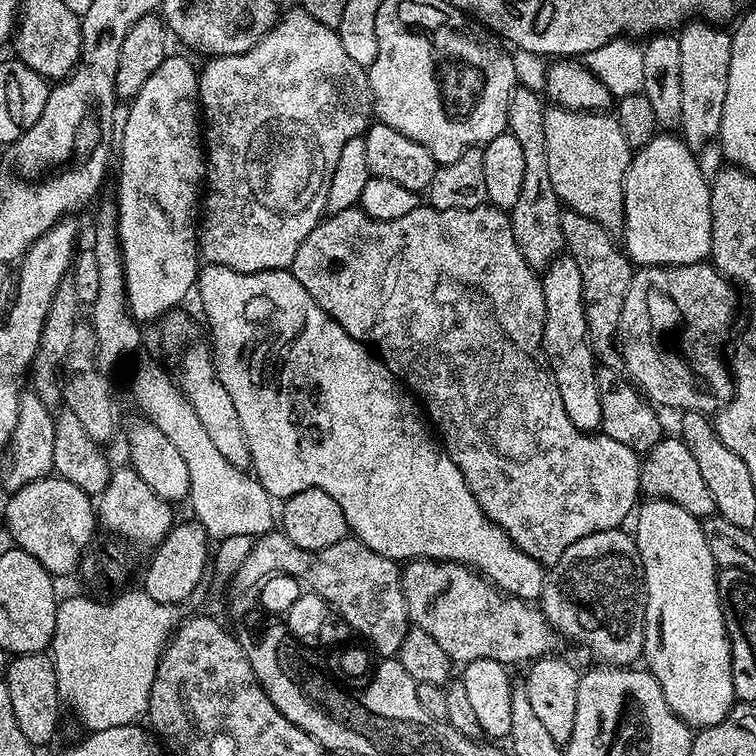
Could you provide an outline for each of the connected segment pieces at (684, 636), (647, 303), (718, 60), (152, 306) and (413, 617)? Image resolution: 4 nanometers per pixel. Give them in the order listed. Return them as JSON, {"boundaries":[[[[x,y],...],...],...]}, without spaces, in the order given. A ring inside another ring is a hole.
{"boundaries":[[[[659,498],[645,499],[643,503],[635,509],[634,521],[635,520],[636,532],[634,531],[634,539],[638,546],[640,565],[644,568],[644,591],[646,593],[644,602],[643,663],[648,663],[645,664],[647,671],[651,672],[653,678],[658,682],[658,686],[662,686],[662,694],[666,698],[670,710],[674,710],[674,714],[678,714],[678,718],[682,718],[684,723],[693,730],[709,728],[718,722],[722,722],[722,718],[726,718],[730,714],[730,710],[733,704],[737,703],[738,697],[734,690],[734,678],[732,677],[732,647],[728,641],[726,622],[722,618],[722,606],[718,598],[718,586],[716,585],[716,574],[718,569],[714,562],[714,554],[710,554],[710,546],[706,546],[704,525],[697,516],[690,514],[686,510],[682,510],[682,506],[678,506],[669,500],[661,500]]],[[[642,266],[642,274],[651,274],[654,280],[638,280],[638,274],[633,271],[628,289],[626,290],[626,302],[622,302],[622,318],[618,318],[618,330],[622,332],[620,359],[622,368],[630,377],[633,384],[640,389],[653,405],[664,408],[680,408],[688,410],[692,404],[692,384],[694,377],[687,361],[677,349],[668,342],[672,334],[672,327],[681,323],[680,311],[676,298],[669,292],[666,286],[666,278],[663,277],[662,268],[645,268]]],[[[697,18],[681,27],[678,35],[680,38],[680,45],[682,46],[682,114],[680,115],[679,131],[682,133],[682,139],[689,148],[693,150],[700,150],[703,144],[708,144],[717,139],[720,135],[720,123],[722,122],[722,106],[726,106],[726,78],[730,74],[730,50],[732,49],[732,37],[726,31],[723,32],[723,27],[717,26],[712,22],[705,22],[703,19]]],[[[173,54],[165,55],[162,66],[158,66],[158,70],[154,70],[154,74],[150,74],[150,78],[146,78],[146,86],[142,86],[142,90],[139,94],[127,105],[128,108],[128,117],[124,120],[124,133],[119,133],[118,136],[118,152],[120,148],[120,177],[116,180],[116,196],[114,195],[114,203],[116,205],[116,233],[120,239],[120,259],[124,262],[124,291],[126,293],[126,299],[130,309],[130,315],[133,320],[137,322],[145,322],[144,320],[153,320],[153,322],[159,321],[163,317],[164,313],[173,309],[175,306],[180,306],[184,299],[188,296],[188,291],[193,291],[196,277],[198,275],[198,228],[194,223],[194,216],[192,220],[192,207],[197,207],[198,197],[202,192],[202,177],[206,172],[206,152],[202,147],[202,109],[198,103],[198,97],[200,94],[200,77],[198,75],[197,65],[192,65],[190,61],[187,60],[184,56],[172,56]]],[[[409,560],[401,567],[400,581],[409,621],[426,630],[457,665],[478,658],[490,658],[505,666],[523,665],[549,655],[558,643],[556,632],[539,607],[501,592],[465,565],[446,560]]]]}

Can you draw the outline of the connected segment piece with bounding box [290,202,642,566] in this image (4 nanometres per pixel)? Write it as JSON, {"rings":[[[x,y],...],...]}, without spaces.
{"rings":[[[487,202],[466,210],[438,210],[431,206],[421,206],[410,210],[410,214],[403,218],[375,220],[359,206],[346,208],[341,212],[325,215],[314,226],[314,230],[310,230],[306,242],[298,246],[298,254],[294,254],[290,270],[294,278],[298,278],[302,286],[306,286],[310,298],[314,298],[314,302],[318,302],[318,306],[322,306],[322,310],[326,310],[326,314],[334,318],[348,336],[353,336],[358,342],[373,349],[396,375],[397,380],[411,389],[417,401],[426,409],[427,419],[438,436],[440,431],[439,439],[444,451],[456,463],[458,470],[462,470],[462,478],[466,478],[470,494],[474,494],[486,518],[495,522],[512,539],[514,546],[518,546],[518,550],[530,554],[530,558],[542,565],[551,566],[558,562],[558,558],[562,558],[562,554],[566,554],[566,546],[574,546],[578,538],[586,538],[602,530],[620,528],[623,520],[633,515],[642,496],[641,457],[630,450],[630,446],[614,442],[614,438],[583,432],[578,430],[578,426],[574,426],[574,422],[570,422],[566,406],[562,406],[562,394],[558,394],[558,382],[544,353],[544,286],[537,269],[529,266],[526,258],[522,258],[522,250],[518,250],[518,242],[514,242],[512,222],[505,209],[493,208]]]}

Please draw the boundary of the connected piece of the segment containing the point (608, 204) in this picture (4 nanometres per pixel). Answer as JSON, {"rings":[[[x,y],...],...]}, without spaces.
{"rings":[[[555,106],[545,107],[542,118],[542,130],[546,132],[546,166],[550,166],[550,182],[554,182],[554,194],[558,194],[561,205],[565,209],[582,214],[594,222],[598,222],[602,227],[609,230],[620,230],[624,227],[624,179],[626,170],[630,166],[634,155],[633,149],[628,147],[626,137],[622,134],[622,126],[618,126],[615,115],[604,112],[575,112],[569,108],[557,108]]]}

